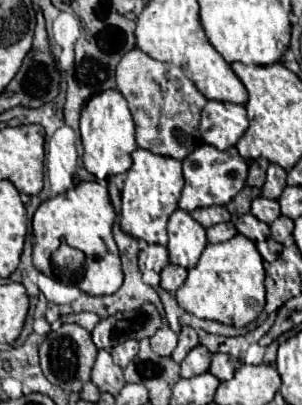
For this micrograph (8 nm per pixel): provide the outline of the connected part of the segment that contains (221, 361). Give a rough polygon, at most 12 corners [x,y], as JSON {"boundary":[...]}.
{"boundary":[[215,353],[209,373],[221,381],[233,379],[229,355]]}

